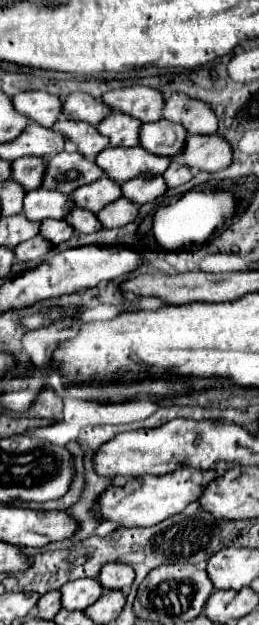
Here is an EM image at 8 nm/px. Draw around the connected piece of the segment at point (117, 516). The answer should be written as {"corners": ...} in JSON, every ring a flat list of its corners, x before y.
{"corners":[[190,467,176,469,168,475,142,475,140,479,128,481,124,487,112,487,100,497,100,513,104,519,120,523,122,527,150,527,170,515,182,513,186,505,200,499,204,487,216,479,216,471,196,471]]}

